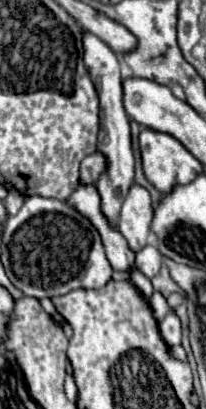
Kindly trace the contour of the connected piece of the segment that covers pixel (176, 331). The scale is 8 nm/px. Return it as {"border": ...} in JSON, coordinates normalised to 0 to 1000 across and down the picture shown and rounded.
{"border":[[[820,760],[820,765],[811,765],[811,775],[782,785],[772,809],[782,809],[791,834],[801,834],[820,848],[869,844],[869,824],[879,824],[879,790],[869,790],[869,775],[859,775],[840,760]]]}

